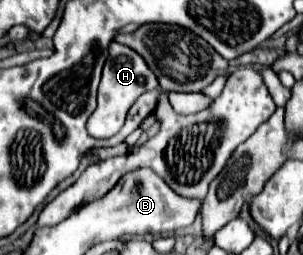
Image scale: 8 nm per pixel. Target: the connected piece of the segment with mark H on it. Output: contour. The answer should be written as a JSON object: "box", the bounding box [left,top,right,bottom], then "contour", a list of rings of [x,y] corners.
{"box":[86,42,158,138],"contour":[[[112,42],[110,48],[108,48],[108,58],[106,58],[104,72],[102,72],[102,82],[100,82],[100,88],[98,88],[98,108],[88,118],[88,124],[86,124],[88,134],[94,136],[94,138],[114,136],[122,128],[124,118],[126,118],[130,106],[134,104],[134,100],[140,94],[144,94],[148,90],[154,90],[154,88],[158,88],[158,78],[146,66],[144,58],[138,56],[128,46]]]}

